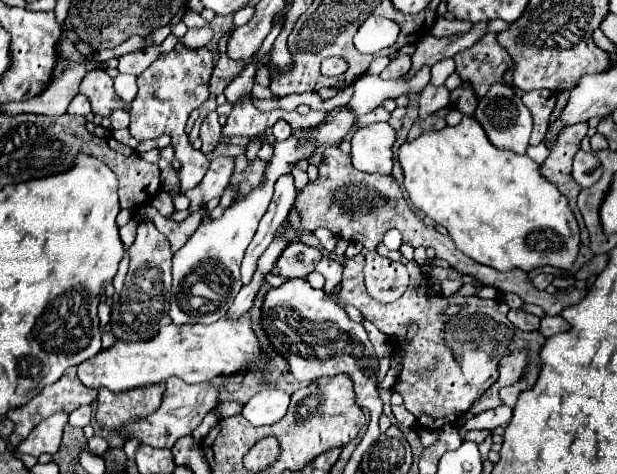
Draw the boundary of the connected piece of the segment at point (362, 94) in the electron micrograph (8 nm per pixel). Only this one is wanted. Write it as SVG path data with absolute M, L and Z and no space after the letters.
M424 65L414 75L402 75L396 79L382 79L380 75L362 75L354 83L354 95L346 107L358 117L382 107L386 99L398 99L400 95L422 93L431 79L431 67Z

